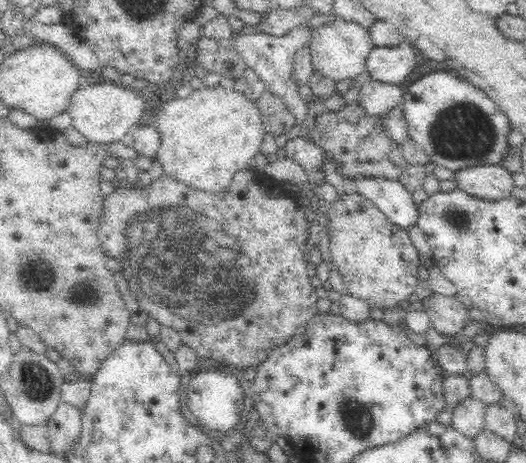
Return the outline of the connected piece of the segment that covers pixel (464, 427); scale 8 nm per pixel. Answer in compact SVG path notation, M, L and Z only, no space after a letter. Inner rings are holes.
M471 394L459 399L453 406L447 406L450 425L459 432L473 438L484 428L484 410L486 404L481 398Z

